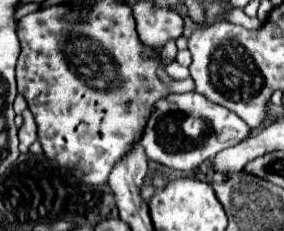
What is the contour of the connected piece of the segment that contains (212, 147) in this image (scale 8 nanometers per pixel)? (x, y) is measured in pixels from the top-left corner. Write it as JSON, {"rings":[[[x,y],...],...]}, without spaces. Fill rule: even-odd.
{"rings":[[[190,91],[170,93],[154,103],[154,111],[142,133],[142,143],[148,159],[176,171],[190,171],[206,159],[212,159],[218,151],[238,145],[248,133],[250,127],[236,113],[226,111],[222,105],[212,103],[196,91]]]}

